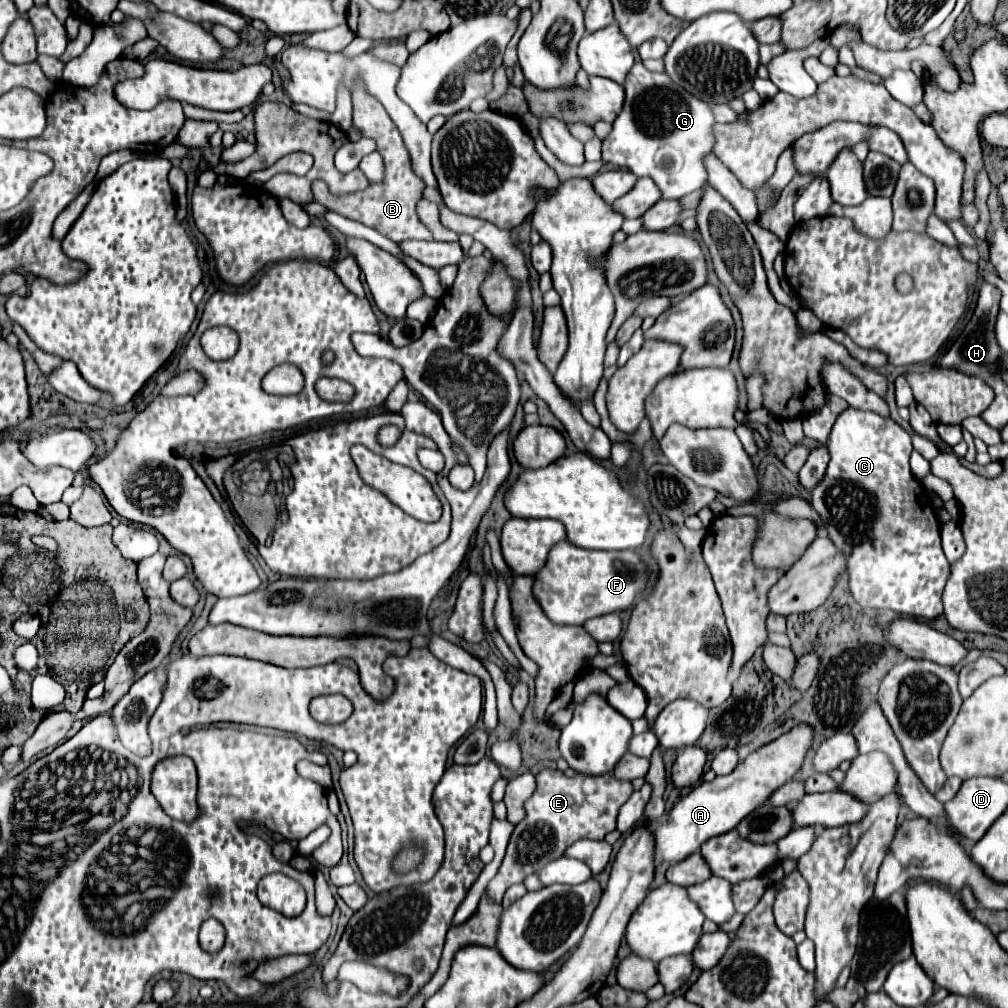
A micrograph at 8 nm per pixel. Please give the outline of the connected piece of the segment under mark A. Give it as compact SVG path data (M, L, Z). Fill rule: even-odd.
M803 722L785 732L781 738L749 754L745 760L739 762L733 772L717 776L713 782L703 782L693 788L685 798L681 798L673 806L673 810L663 818L663 824L657 824L653 830L655 848L661 860L669 864L681 862L689 854L697 852L705 840L733 830L747 814L763 806L777 788L781 788L801 770L805 756L813 746L813 734L813 728Z

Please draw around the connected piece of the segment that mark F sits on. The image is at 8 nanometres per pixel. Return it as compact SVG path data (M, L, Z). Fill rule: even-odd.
M561 540L549 550L543 570L539 570L533 580L533 596L553 624L581 626L589 618L633 606L639 592L645 588L649 574L633 550L597 552Z

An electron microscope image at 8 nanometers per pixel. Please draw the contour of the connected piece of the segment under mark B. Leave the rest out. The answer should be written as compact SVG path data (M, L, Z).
M357 80L353 86L353 92L351 92L351 96L353 96L353 124L363 132L365 138L377 140L377 152L385 160L385 180L383 180L383 184L371 184L367 190L347 194L347 196L331 196L327 190L327 184L323 180L315 180L311 186L315 200L345 218L351 218L351 220L357 220L369 228L375 228L379 234L387 236L393 242L411 240L411 238L413 240L433 240L431 232L419 222L419 216L415 212L415 204L423 196L421 192L423 192L425 184L419 182L419 178L415 178L415 174L411 170L411 160L409 160L407 148L403 146L403 138L401 138L397 126L391 122L389 114L385 112L383 104L379 100L375 100L363 88L365 88L363 82Z

